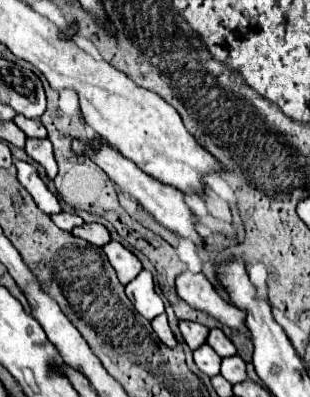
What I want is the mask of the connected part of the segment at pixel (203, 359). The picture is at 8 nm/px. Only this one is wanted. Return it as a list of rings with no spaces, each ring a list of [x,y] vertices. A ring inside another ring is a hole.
[[[203,343],[197,351],[193,351],[193,359],[195,359],[195,365],[209,377],[219,373],[219,355],[215,355],[215,351],[211,351],[207,343]]]

